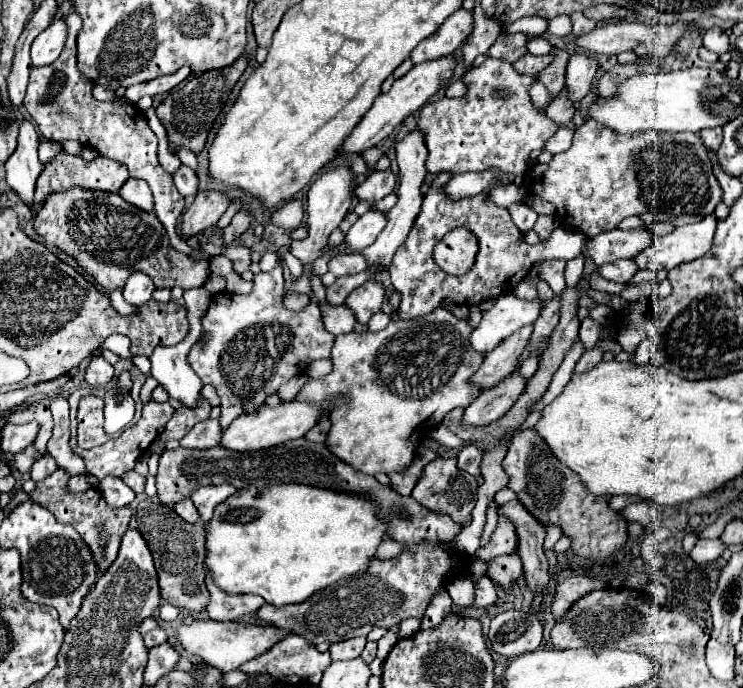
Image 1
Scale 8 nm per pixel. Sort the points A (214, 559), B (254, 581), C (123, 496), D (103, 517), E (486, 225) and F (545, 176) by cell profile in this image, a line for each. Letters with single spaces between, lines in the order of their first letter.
A B
C
D
E
F

